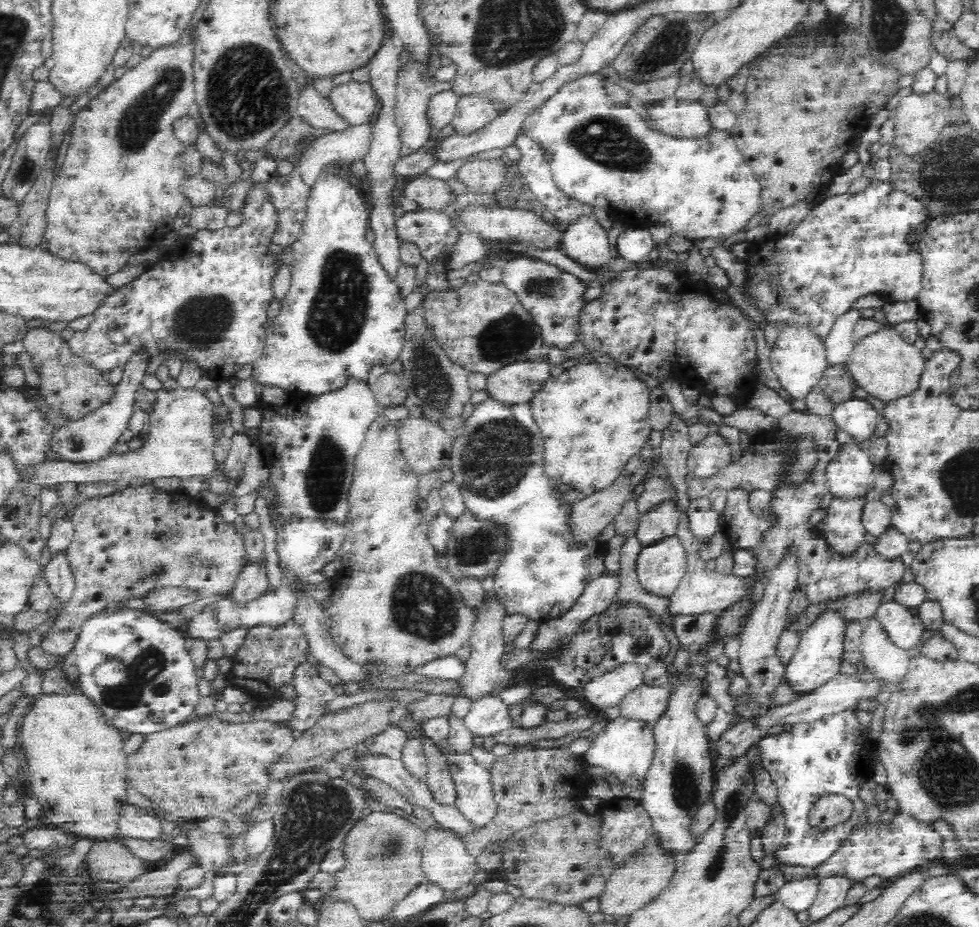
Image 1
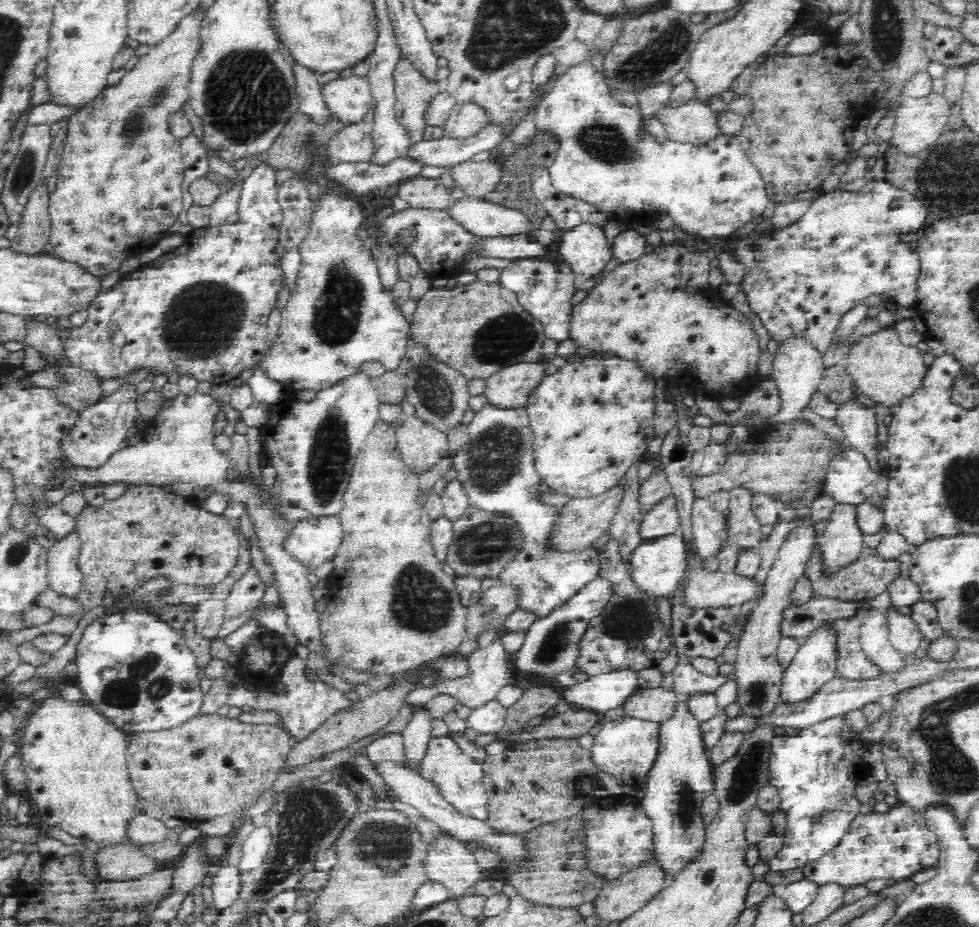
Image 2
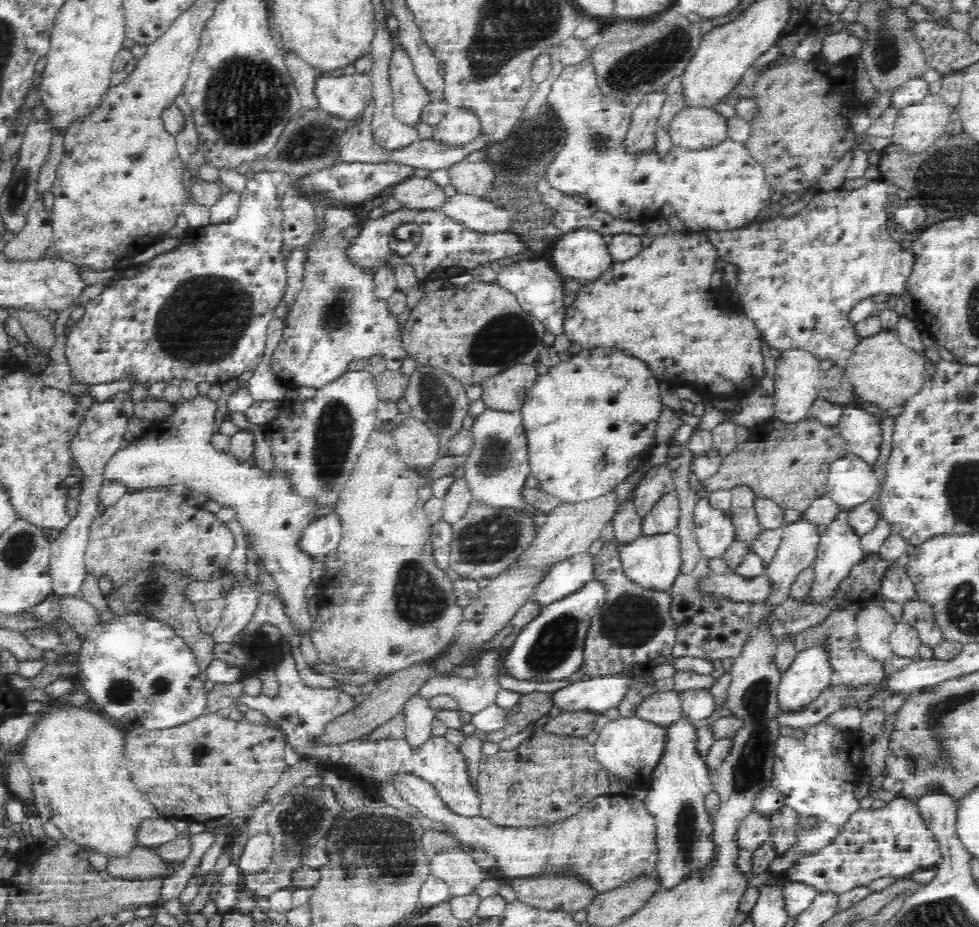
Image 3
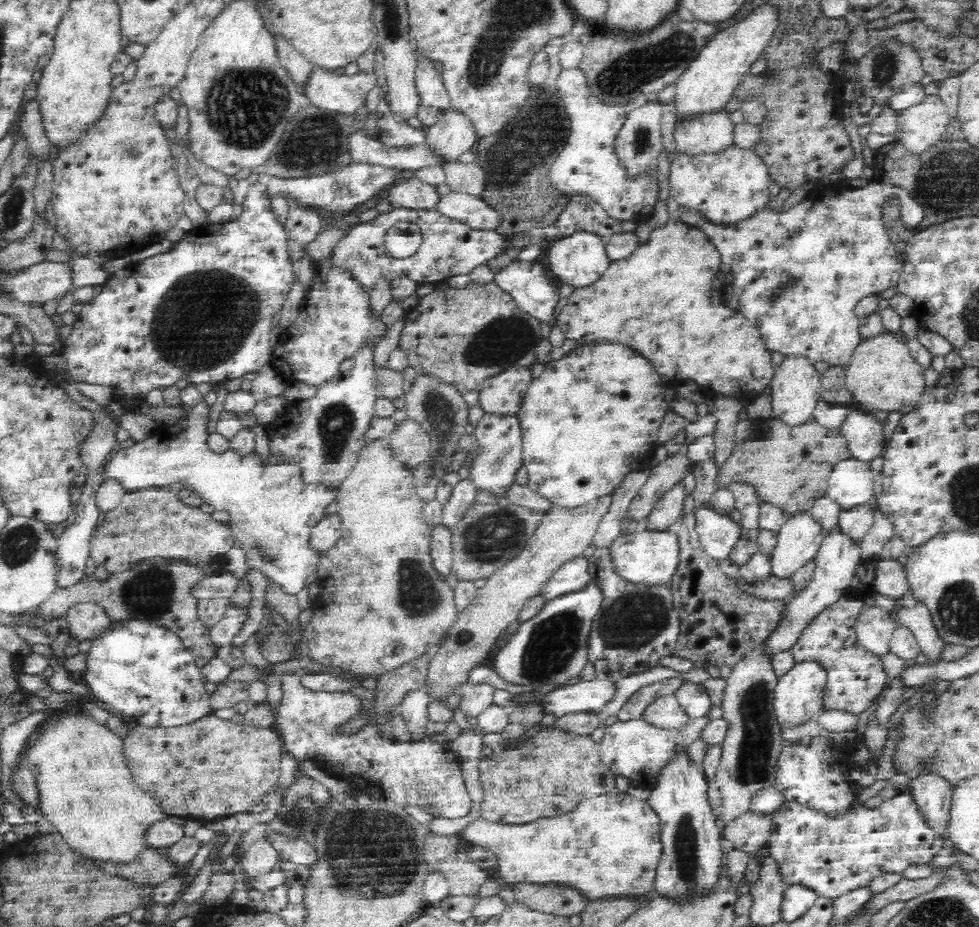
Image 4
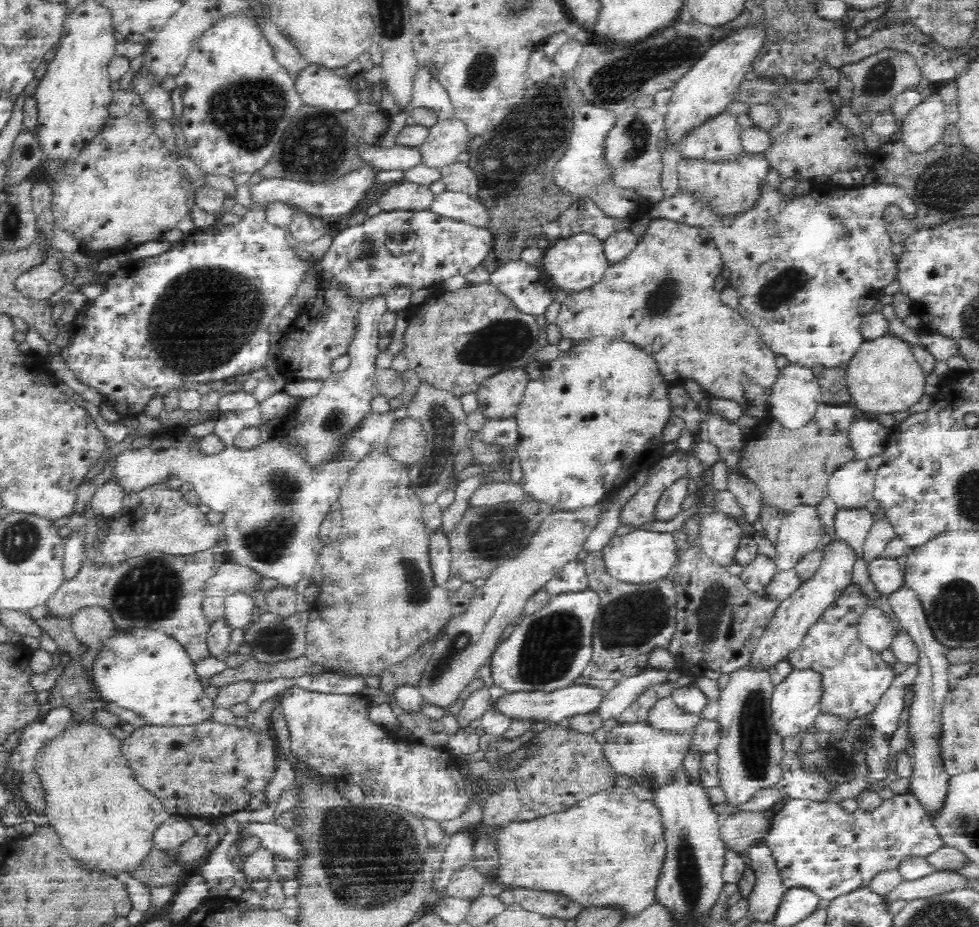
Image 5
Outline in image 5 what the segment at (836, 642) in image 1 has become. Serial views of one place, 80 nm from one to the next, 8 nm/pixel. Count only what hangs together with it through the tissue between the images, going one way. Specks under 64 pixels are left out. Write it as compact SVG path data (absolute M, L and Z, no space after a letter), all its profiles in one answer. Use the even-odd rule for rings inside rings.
M792 669L788 676L775 684L771 699L773 727L780 737L802 737L808 728L814 725L817 715L821 713L823 678L816 669Z

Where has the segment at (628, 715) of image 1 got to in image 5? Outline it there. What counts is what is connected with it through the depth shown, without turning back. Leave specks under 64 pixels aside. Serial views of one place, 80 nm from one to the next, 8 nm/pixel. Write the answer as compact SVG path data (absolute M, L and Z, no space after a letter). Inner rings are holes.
M666 696L650 708L646 722L658 730L684 734L684 732L692 733L701 720L701 717L690 715L679 708L671 696Z

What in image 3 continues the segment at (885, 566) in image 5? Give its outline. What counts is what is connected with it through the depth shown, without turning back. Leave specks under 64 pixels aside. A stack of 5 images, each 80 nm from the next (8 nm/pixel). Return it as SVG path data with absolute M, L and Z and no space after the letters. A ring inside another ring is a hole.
M893 563L888 568L888 572L882 580L879 595L890 600L890 602L898 602L901 605L916 598L916 589L906 572L906 567L900 567Z

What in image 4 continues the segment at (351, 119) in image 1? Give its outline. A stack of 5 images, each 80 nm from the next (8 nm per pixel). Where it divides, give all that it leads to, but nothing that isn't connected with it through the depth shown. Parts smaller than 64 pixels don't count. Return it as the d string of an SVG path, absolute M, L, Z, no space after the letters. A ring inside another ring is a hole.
M314 68L304 88L309 104L322 111L350 118L365 106L368 93L376 86L374 71L354 75L334 75L333 71Z

